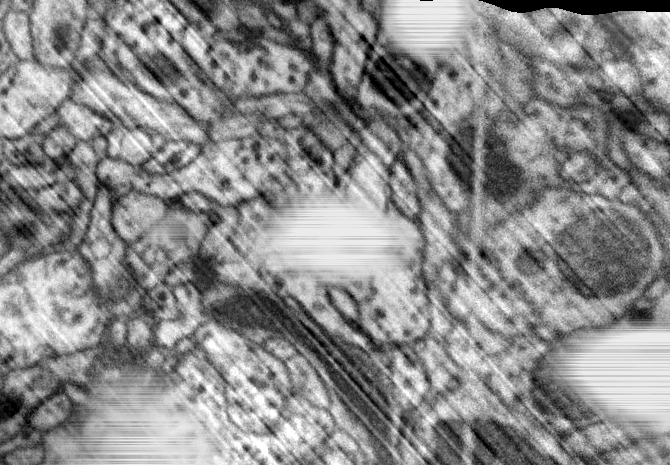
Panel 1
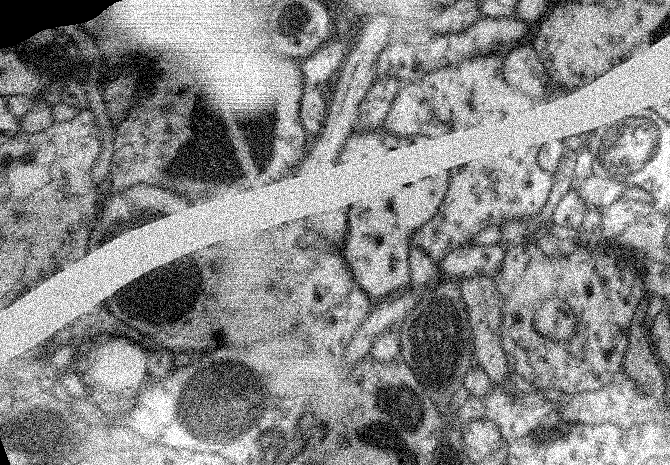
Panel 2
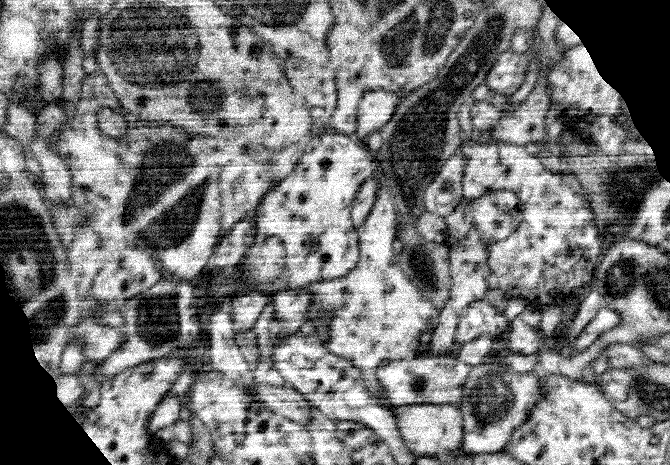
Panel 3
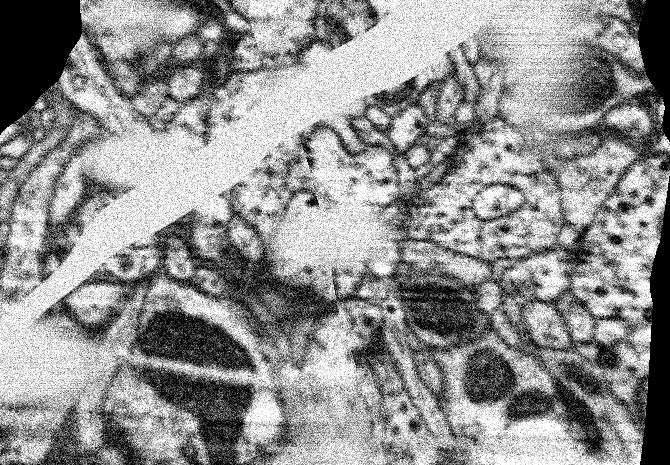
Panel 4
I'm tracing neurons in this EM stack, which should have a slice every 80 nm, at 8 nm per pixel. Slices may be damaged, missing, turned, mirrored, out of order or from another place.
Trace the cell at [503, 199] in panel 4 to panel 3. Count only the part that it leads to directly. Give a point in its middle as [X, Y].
[473, 225]

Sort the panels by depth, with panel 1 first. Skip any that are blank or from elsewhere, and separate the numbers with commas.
1, 3, 2, 4

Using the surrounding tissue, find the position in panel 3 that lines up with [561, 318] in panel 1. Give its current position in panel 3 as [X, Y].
[230, 35]

